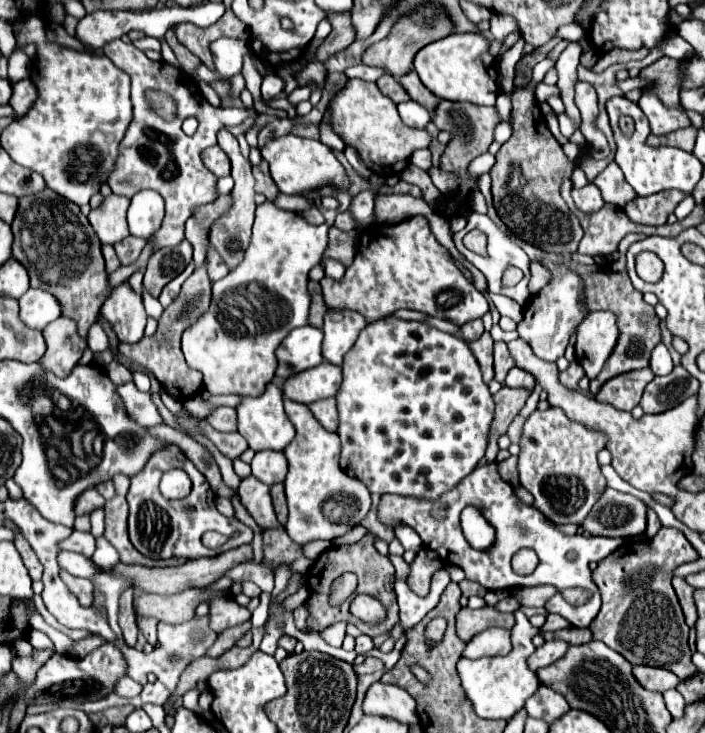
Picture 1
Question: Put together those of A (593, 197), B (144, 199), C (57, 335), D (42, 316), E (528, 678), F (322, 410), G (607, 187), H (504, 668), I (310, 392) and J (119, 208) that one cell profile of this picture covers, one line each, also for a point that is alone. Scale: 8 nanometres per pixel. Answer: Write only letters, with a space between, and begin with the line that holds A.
A
B
C
D
E H
F
G
I
J

